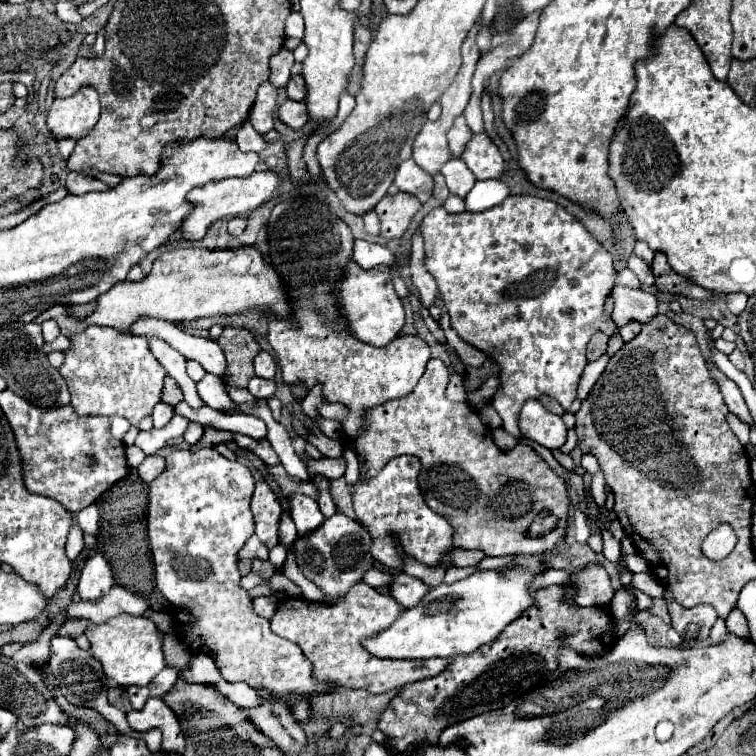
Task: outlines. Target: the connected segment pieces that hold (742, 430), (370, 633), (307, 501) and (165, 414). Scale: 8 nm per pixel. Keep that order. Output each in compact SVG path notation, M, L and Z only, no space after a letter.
M727 414L727 424L729 424L729 428L735 432L735 436L737 438L743 438L745 440L745 444L749 442L749 426L741 420L741 418L737 418L735 414Z
M367 584L353 586L347 592L347 598L337 604L325 602L279 602L275 614L269 618L271 630L297 644L307 660L313 664L313 676L319 682L331 682L331 688L363 688L373 694L383 694L405 684L431 678L447 666L447 658L431 658L429 662L411 662L411 660L383 660L371 656L363 650L363 640L377 636L381 630L389 628L405 608L399 608L389 594L377 592Z
M297 494L297 496L291 498L291 518L295 520L299 538L307 538L325 520L325 516L319 510L317 500L301 496L301 494Z
M163 400L153 408L153 426L155 428L163 428L171 418L173 418L173 408L169 404L165 404Z

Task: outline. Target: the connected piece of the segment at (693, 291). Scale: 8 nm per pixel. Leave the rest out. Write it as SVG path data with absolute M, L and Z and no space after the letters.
M655 252L655 258L653 258L653 274L655 274L655 286L657 290L661 292L671 292L671 294L683 294L683 296L689 296L689 298L709 298L711 292L707 292L705 288L693 284L689 278L677 274L669 262L667 262L667 256L663 252Z

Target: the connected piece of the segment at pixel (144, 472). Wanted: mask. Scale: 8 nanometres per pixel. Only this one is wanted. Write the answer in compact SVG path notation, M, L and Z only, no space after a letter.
M153 454L153 456L147 456L141 466L137 468L137 474L143 482L151 482L155 476L161 474L161 470L165 468L165 458L159 456L159 454Z

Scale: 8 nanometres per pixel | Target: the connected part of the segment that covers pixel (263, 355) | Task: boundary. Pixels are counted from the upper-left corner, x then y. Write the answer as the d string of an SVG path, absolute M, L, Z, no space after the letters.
M261 350L261 352L255 356L253 366L255 366L255 374L257 374L259 378L271 380L271 378L275 376L275 372L277 372L277 364L275 364L273 356L271 356L267 350Z

